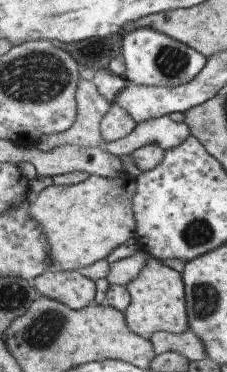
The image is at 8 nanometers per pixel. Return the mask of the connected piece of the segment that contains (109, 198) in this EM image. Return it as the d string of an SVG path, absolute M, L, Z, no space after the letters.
M118 174L114 178L88 175L80 184L53 183L30 204L30 216L42 226L52 254L53 271L79 271L106 258L116 246L134 235L135 222L130 206L134 177Z

